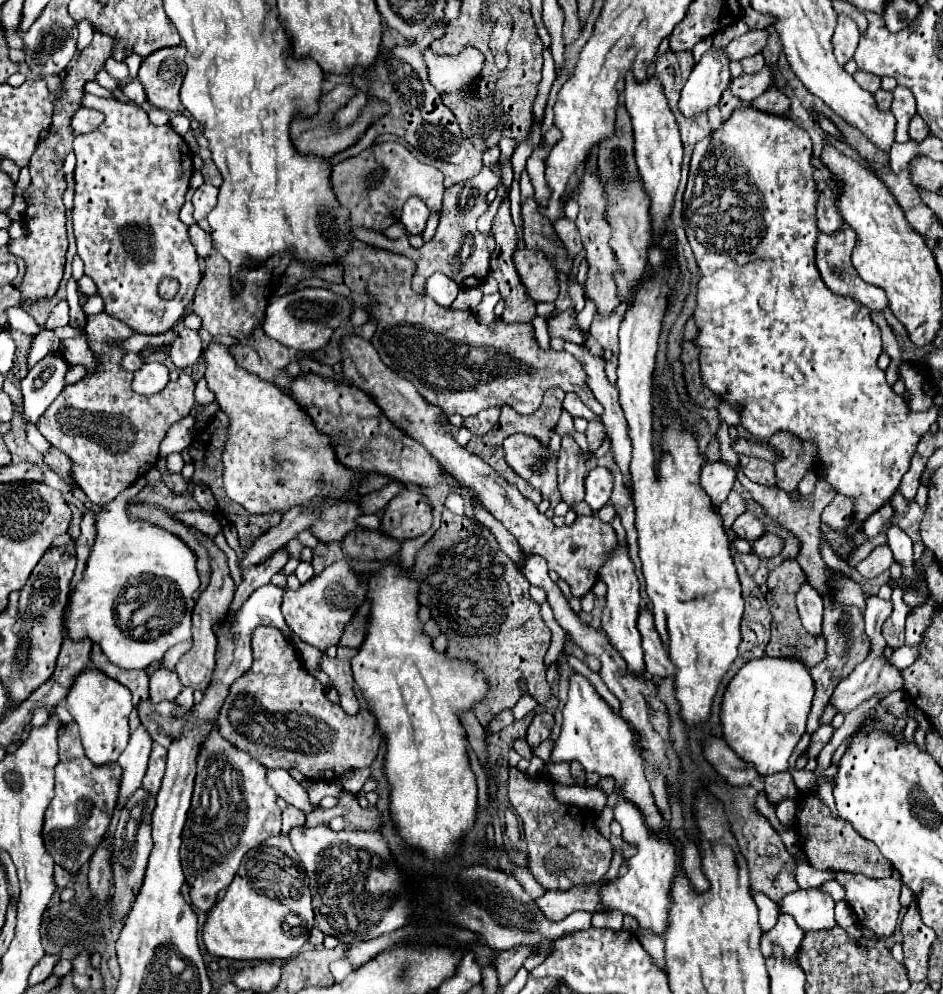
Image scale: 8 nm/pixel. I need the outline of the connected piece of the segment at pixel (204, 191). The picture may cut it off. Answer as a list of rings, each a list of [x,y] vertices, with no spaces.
[[[202,184],[194,192],[192,204],[194,204],[194,218],[196,218],[196,222],[202,220],[202,218],[206,218],[208,212],[216,206],[216,196],[218,196],[218,188],[214,188],[210,184]]]

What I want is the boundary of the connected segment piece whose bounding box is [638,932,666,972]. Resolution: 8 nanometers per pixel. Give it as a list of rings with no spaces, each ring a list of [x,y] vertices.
[[[644,932],[644,934],[640,934],[640,944],[642,944],[642,948],[648,952],[648,956],[652,958],[652,962],[662,970],[662,972],[666,972],[666,968],[664,968],[664,938],[658,938],[658,936],[652,936],[652,932]]]

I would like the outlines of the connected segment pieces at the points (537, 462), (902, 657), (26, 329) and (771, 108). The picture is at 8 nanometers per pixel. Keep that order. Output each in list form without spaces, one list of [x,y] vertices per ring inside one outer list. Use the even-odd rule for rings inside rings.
[[[514,434],[504,440],[504,458],[510,468],[536,490],[550,500],[554,508],[562,498],[556,482],[556,460],[548,458],[548,448],[540,448],[540,442],[526,434]]]
[[[912,646],[912,648],[898,648],[898,650],[894,650],[892,652],[892,656],[890,656],[890,664],[892,666],[896,666],[896,668],[900,668],[900,670],[904,670],[904,668],[908,668],[910,664],[912,664],[912,660],[916,660],[916,646]]]
[[[19,306],[8,308],[6,311],[7,326],[10,329],[21,330],[28,335],[39,333],[44,326],[38,326],[34,319]]]
[[[776,86],[768,88],[762,96],[758,96],[752,106],[756,110],[762,110],[762,112],[772,112],[772,114],[780,114],[780,116],[786,116],[788,114],[788,108],[790,108],[790,100],[788,96],[778,90]]]

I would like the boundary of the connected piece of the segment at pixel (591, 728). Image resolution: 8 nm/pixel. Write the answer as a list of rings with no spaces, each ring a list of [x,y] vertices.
[[[572,674],[570,696],[562,714],[564,714],[562,732],[554,744],[550,762],[578,760],[586,772],[596,772],[602,778],[612,778],[614,792],[622,792],[624,800],[632,802],[642,812],[648,830],[658,832],[662,828],[662,814],[654,804],[650,784],[644,776],[642,758],[634,748],[636,740],[630,724],[622,716],[610,710],[610,706],[598,696],[596,688],[582,674]]]

